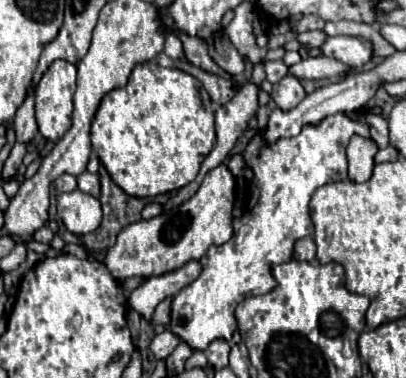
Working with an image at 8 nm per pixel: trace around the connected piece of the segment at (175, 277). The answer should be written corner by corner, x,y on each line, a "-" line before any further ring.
191,260
173,272
167,272
161,276
149,276
149,278
145,278
145,282
139,288
133,290
129,304
147,322
153,322
153,312
155,312
157,304
163,302
165,298
179,294
181,288
185,288
189,282
193,282
193,278
197,278
199,272
201,272
199,262

